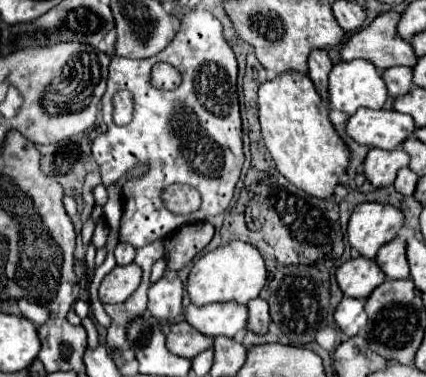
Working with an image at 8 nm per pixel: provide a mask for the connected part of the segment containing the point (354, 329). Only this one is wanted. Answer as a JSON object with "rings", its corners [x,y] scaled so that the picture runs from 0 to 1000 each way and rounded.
{"rings":[[[810,785],[810,790],[800,796],[800,806],[791,812],[782,844],[786,844],[791,865],[800,870],[800,881],[805,881],[810,891],[833,891],[833,886],[852,881],[852,870],[857,870],[857,859],[862,859],[857,796]]]}

